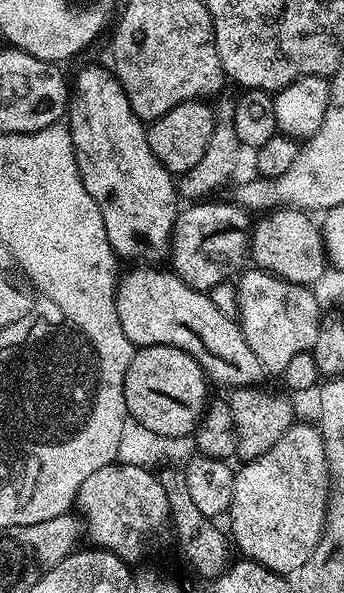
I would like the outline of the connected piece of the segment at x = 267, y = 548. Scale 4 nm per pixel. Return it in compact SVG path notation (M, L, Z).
M294 424L284 433L282 440L253 462L244 462L241 470L235 471L232 507L227 512L227 521L232 521L230 538L249 562L257 562L270 568L275 574L287 575L288 570L299 572L302 564L310 560L314 548L324 531L324 516L328 507L328 469L326 452L322 448L322 436L315 425Z

